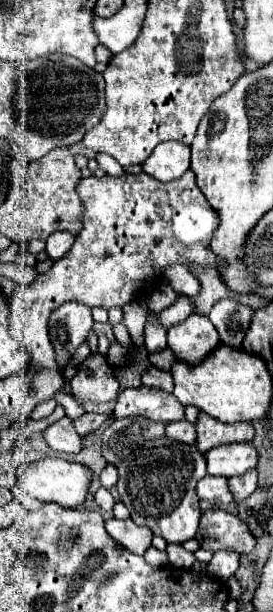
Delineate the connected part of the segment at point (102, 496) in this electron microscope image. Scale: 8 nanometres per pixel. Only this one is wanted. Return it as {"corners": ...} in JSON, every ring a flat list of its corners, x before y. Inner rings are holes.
{"corners":[[103,487,93,495,93,499,95,499,95,503,97,503,101,509,105,509,105,511,111,511,113,505,115,505,115,499,113,499,111,493,109,493,107,489,103,489]]}

